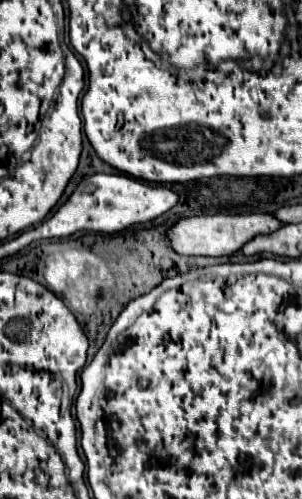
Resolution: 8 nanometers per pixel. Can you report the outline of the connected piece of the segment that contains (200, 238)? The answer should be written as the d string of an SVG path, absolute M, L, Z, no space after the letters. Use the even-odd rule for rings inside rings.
M213 214L213 216L189 216L179 218L167 232L171 248L181 256L231 256L251 238L261 232L273 232L281 222L275 222L271 214Z

